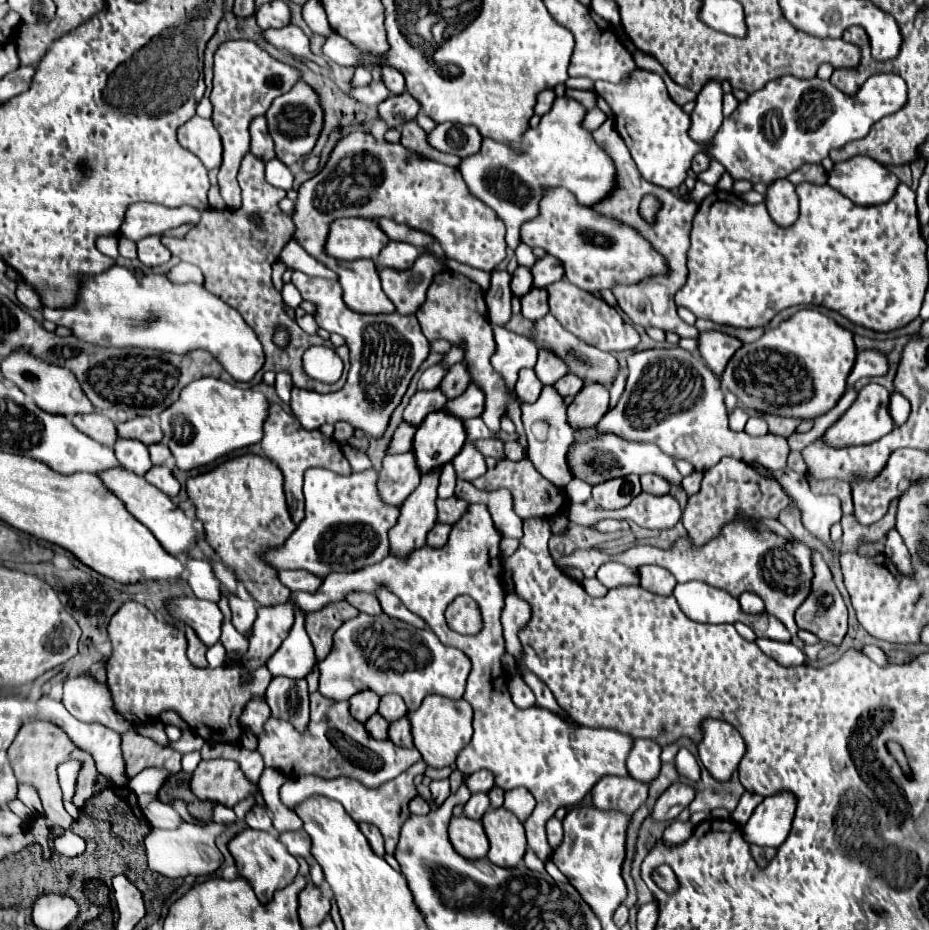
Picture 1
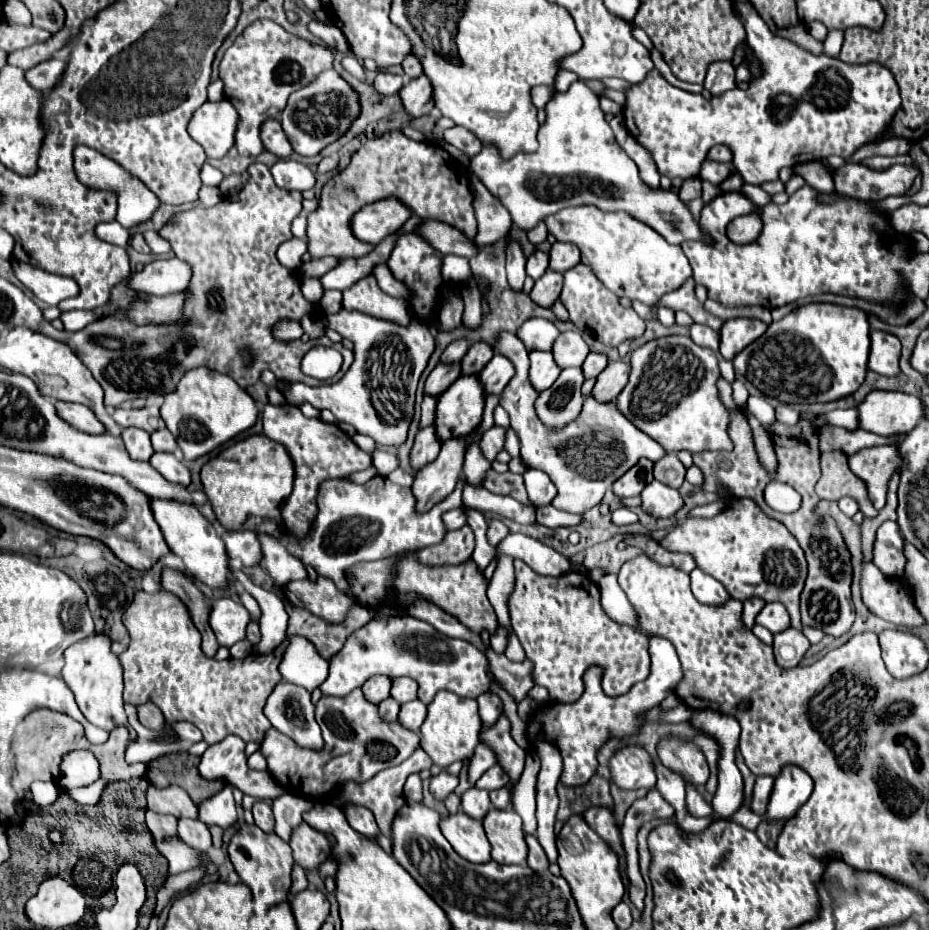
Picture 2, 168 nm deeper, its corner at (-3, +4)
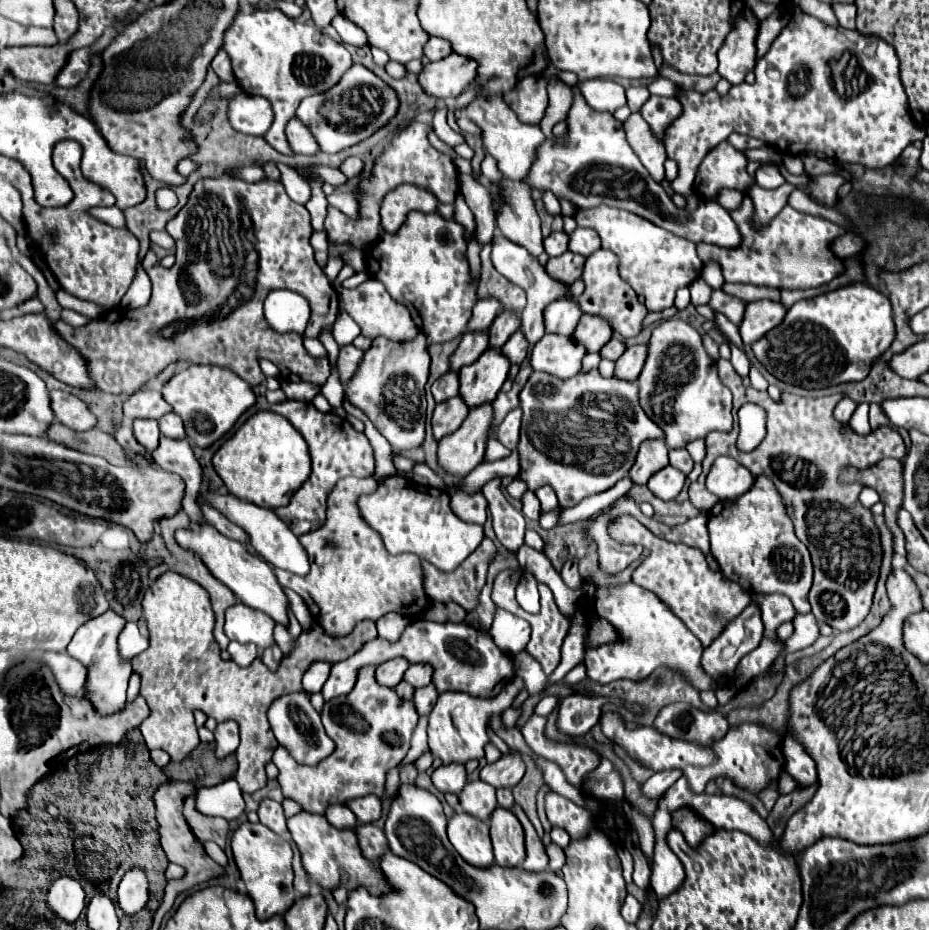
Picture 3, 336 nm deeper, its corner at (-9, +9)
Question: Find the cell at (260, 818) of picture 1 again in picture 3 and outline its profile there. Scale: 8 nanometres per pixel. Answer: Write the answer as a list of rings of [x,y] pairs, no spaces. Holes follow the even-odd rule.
[[[271,798],[261,800],[257,814],[259,814],[259,820],[261,820],[267,828],[271,828],[273,832],[277,832],[277,834],[287,834],[285,812],[283,812],[283,806],[281,806],[279,802],[275,802],[275,800],[271,800]]]

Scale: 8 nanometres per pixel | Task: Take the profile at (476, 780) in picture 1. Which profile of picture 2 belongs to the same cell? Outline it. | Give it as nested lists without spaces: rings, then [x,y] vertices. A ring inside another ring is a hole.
[[[493,765],[491,769],[487,769],[487,771],[481,775],[481,779],[475,783],[475,787],[493,791],[493,789],[507,787],[509,781],[511,781],[511,779],[507,777],[507,773],[503,773],[503,767],[501,767],[501,765]]]

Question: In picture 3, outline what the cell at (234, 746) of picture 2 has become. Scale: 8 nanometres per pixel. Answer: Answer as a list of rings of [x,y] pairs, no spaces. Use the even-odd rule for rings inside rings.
[[[233,720],[217,724],[215,728],[215,758],[223,760],[231,756],[239,746],[239,726]]]

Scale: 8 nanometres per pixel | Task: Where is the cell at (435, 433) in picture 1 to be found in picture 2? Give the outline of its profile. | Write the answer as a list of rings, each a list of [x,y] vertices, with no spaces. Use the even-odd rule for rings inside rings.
[[[461,375],[437,403],[437,435],[441,441],[469,435],[479,427],[485,407],[485,389],[477,375]]]

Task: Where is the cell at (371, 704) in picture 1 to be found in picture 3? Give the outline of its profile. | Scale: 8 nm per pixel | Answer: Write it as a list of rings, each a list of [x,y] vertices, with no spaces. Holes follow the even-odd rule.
[[[397,658],[397,660],[389,660],[389,662],[383,662],[381,666],[377,666],[377,672],[375,672],[375,678],[381,686],[387,686],[387,688],[393,688],[397,682],[401,682],[403,678],[403,672],[409,668],[409,662]]]

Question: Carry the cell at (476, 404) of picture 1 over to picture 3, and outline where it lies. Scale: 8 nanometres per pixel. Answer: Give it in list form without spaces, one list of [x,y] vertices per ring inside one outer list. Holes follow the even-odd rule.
[[[519,330],[505,342],[505,346],[501,348],[501,354],[503,354],[511,364],[521,364],[521,362],[523,362],[525,354],[527,354],[527,344],[525,344],[525,338],[521,336]]]

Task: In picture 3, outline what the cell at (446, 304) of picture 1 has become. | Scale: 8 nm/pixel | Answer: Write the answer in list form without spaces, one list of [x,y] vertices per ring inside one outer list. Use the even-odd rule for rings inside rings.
[[[597,370],[573,376],[569,380],[561,380],[545,372],[533,372],[519,394],[519,404],[523,410],[521,438],[517,446],[521,456],[519,476],[533,492],[545,484],[553,486],[561,508],[573,508],[583,498],[615,486],[635,464],[641,442],[663,438],[663,430],[653,424],[639,406],[637,384],[617,378],[603,378]]]

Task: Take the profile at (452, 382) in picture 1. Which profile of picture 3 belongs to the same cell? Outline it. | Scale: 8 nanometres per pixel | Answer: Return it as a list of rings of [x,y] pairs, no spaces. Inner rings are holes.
[[[499,312],[489,328],[489,348],[501,350],[505,340],[509,340],[509,336],[517,330],[517,322],[519,320],[513,316],[513,312]]]

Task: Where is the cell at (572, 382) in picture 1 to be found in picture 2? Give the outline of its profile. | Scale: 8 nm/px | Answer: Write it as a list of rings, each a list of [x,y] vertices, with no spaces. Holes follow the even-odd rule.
[[[589,353],[587,359],[585,359],[585,363],[583,363],[583,373],[585,373],[585,377],[587,377],[587,379],[589,379],[589,377],[597,377],[597,375],[607,367],[607,363],[609,363],[607,355]]]

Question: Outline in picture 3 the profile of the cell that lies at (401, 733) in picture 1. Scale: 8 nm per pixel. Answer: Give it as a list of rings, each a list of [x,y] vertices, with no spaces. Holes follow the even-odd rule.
[[[433,684],[425,688],[417,688],[413,694],[413,704],[419,716],[427,716],[433,710],[435,702],[437,702],[437,690],[433,688]]]

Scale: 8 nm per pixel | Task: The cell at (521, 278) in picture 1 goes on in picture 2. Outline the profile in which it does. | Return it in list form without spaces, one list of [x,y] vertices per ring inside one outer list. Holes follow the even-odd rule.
[[[535,251],[529,259],[527,259],[527,275],[533,279],[539,279],[549,267],[549,255],[543,251]]]

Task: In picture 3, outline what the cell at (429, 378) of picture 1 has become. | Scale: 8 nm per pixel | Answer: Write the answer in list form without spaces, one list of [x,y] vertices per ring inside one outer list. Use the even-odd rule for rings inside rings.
[[[493,298],[479,300],[473,306],[473,314],[467,324],[467,332],[485,332],[485,328],[489,328],[489,324],[493,324],[499,310],[501,310],[501,304],[497,300],[493,300]]]

